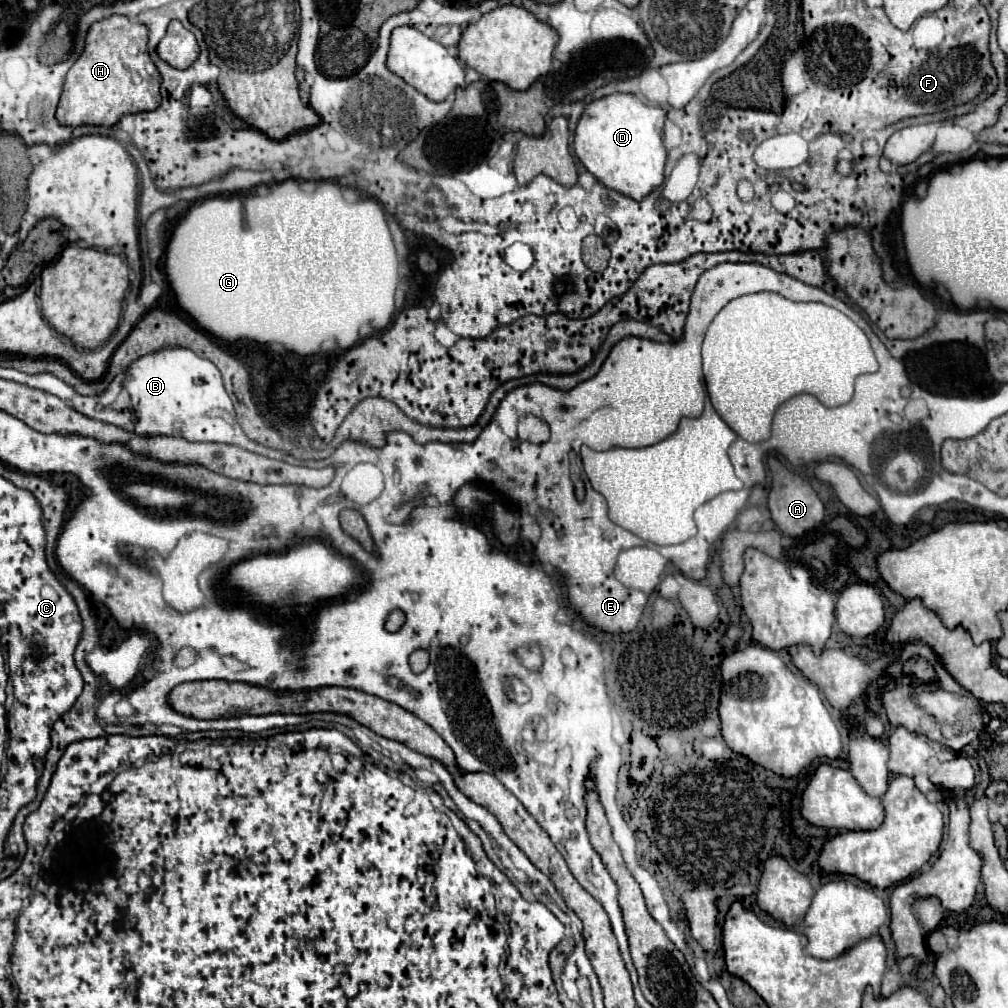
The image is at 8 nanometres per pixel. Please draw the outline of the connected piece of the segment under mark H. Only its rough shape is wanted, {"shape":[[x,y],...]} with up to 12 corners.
{"shape":[[89,28],[55,118],[109,128],[155,110],[161,76],[147,28]]}

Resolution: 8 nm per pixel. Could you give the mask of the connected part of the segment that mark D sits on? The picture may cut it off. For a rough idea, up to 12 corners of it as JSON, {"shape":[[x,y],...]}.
{"shape":[[593,100],[573,148],[607,188],[663,184],[665,110]]}

